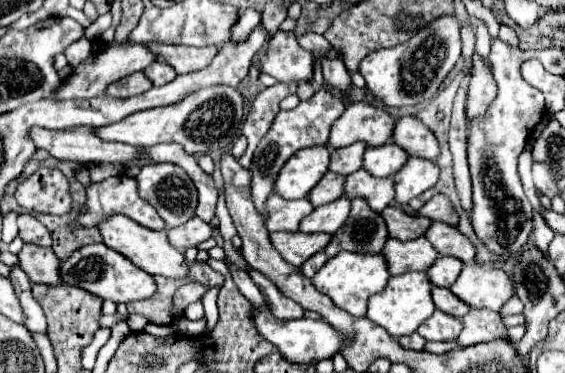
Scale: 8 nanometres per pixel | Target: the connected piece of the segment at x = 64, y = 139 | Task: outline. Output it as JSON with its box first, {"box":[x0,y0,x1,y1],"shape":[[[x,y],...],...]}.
{"box":[31,127,139,163],"shape":[[[73,127],[73,129],[63,129],[63,131],[49,131],[49,129],[31,129],[31,139],[35,141],[35,147],[49,151],[55,159],[59,161],[77,161],[77,163],[131,163],[137,161],[135,153],[139,153],[139,149],[135,149],[133,145],[119,145],[119,143],[111,143],[111,141],[103,141],[101,137],[95,137],[95,127]]]}

